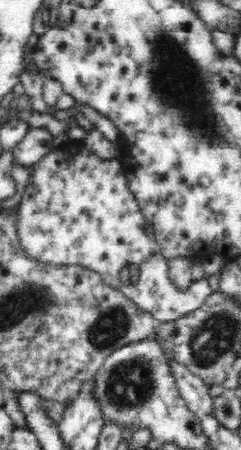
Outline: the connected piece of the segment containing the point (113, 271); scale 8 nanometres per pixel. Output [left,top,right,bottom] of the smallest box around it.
[18,141,225,323]

